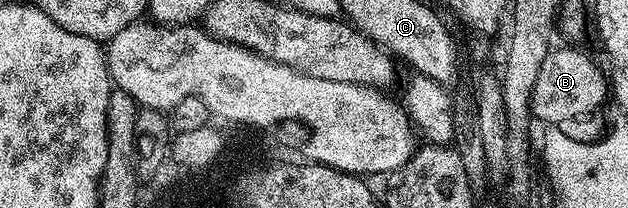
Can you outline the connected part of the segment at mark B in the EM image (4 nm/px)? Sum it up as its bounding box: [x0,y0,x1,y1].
[531,46,609,126]

